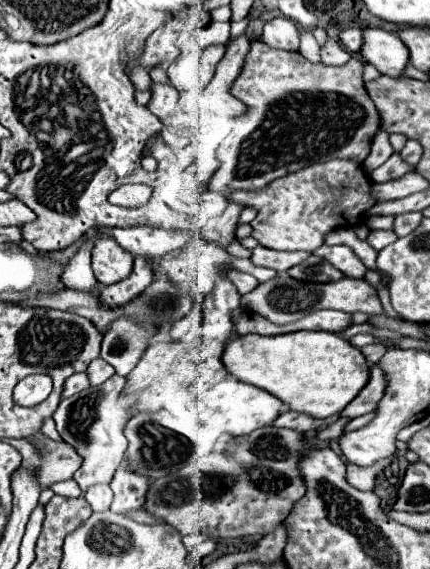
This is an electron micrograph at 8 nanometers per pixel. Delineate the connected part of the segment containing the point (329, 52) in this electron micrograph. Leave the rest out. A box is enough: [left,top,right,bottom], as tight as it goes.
[321,39,351,65]

